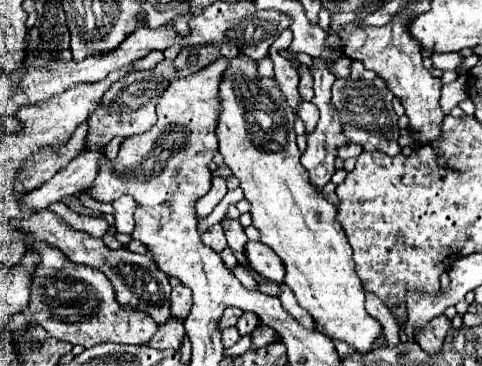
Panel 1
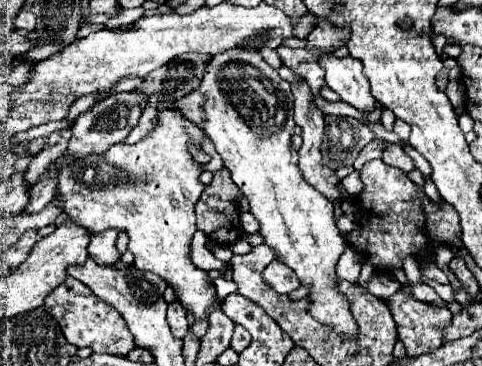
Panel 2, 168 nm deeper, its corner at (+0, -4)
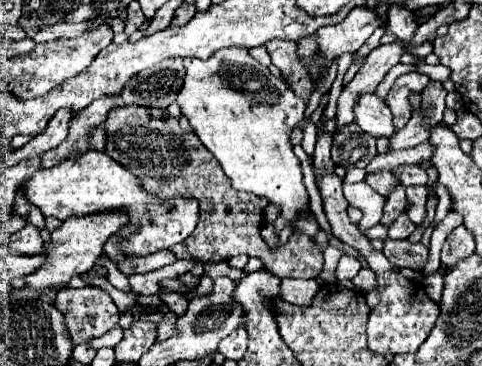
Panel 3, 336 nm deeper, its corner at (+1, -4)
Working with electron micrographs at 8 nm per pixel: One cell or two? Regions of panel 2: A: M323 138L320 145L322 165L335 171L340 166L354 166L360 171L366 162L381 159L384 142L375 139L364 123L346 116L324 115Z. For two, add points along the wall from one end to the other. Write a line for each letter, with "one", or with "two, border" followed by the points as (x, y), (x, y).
A: two, border (375, 139), (371, 140), (357, 153), (352, 164)

